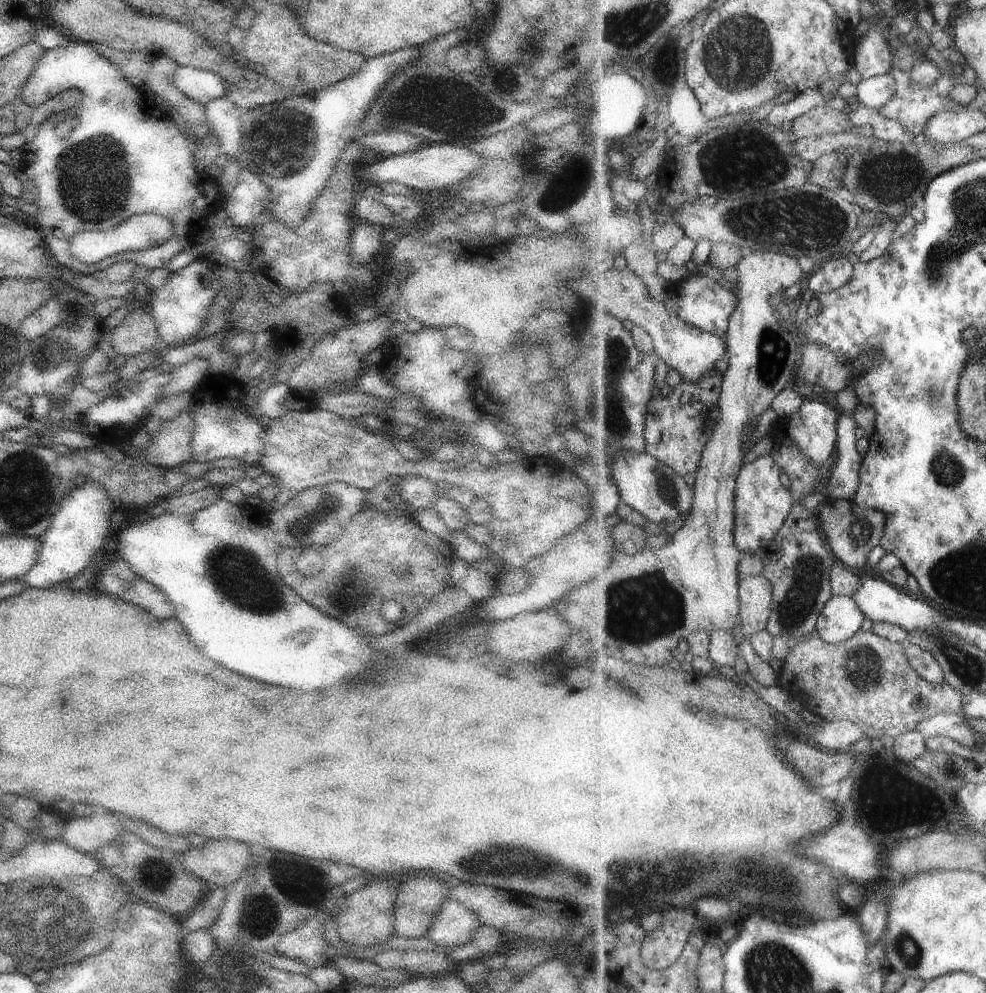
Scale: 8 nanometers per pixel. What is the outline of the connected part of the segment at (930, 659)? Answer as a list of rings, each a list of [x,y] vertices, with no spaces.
[[[908,645],[907,656],[918,675],[935,686],[943,686],[947,682],[945,669],[936,654],[919,645]]]

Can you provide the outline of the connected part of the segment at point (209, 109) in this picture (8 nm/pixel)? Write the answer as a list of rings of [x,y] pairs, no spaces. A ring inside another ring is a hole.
[[[218,98],[205,107],[209,126],[217,135],[220,154],[238,159],[242,154],[243,124],[241,111],[227,98]]]

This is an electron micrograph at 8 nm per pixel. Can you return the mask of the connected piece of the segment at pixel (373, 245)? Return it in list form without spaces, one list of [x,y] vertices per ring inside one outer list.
[[[362,222],[354,228],[351,239],[351,262],[360,267],[368,267],[370,260],[376,256],[378,248],[382,246],[382,232],[376,224]]]

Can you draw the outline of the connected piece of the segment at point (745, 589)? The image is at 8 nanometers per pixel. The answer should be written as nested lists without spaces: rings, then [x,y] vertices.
[[[747,576],[741,579],[741,623],[746,638],[767,630],[773,613],[774,587],[766,576]]]

